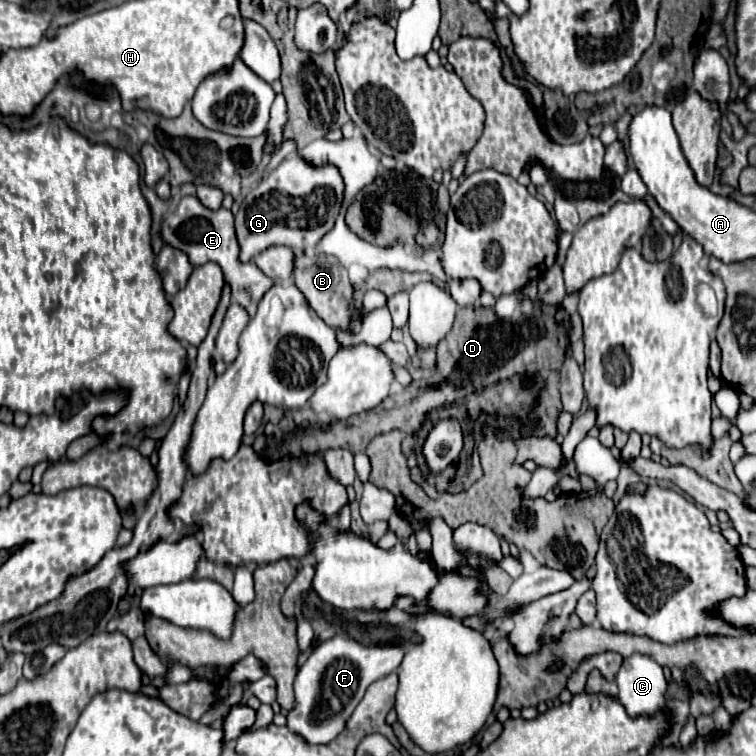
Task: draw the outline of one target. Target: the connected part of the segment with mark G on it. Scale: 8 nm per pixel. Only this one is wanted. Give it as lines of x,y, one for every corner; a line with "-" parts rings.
296,153
288,155
268,177
264,177
248,193
244,205
240,207
236,215
236,237
240,243
240,261
248,263
256,253
272,245
288,245
288,247
300,247
300,249
308,245
316,245
332,229
342,205
342,193
344,193
344,183
336,167
324,165
314,169
308,163
304,163

